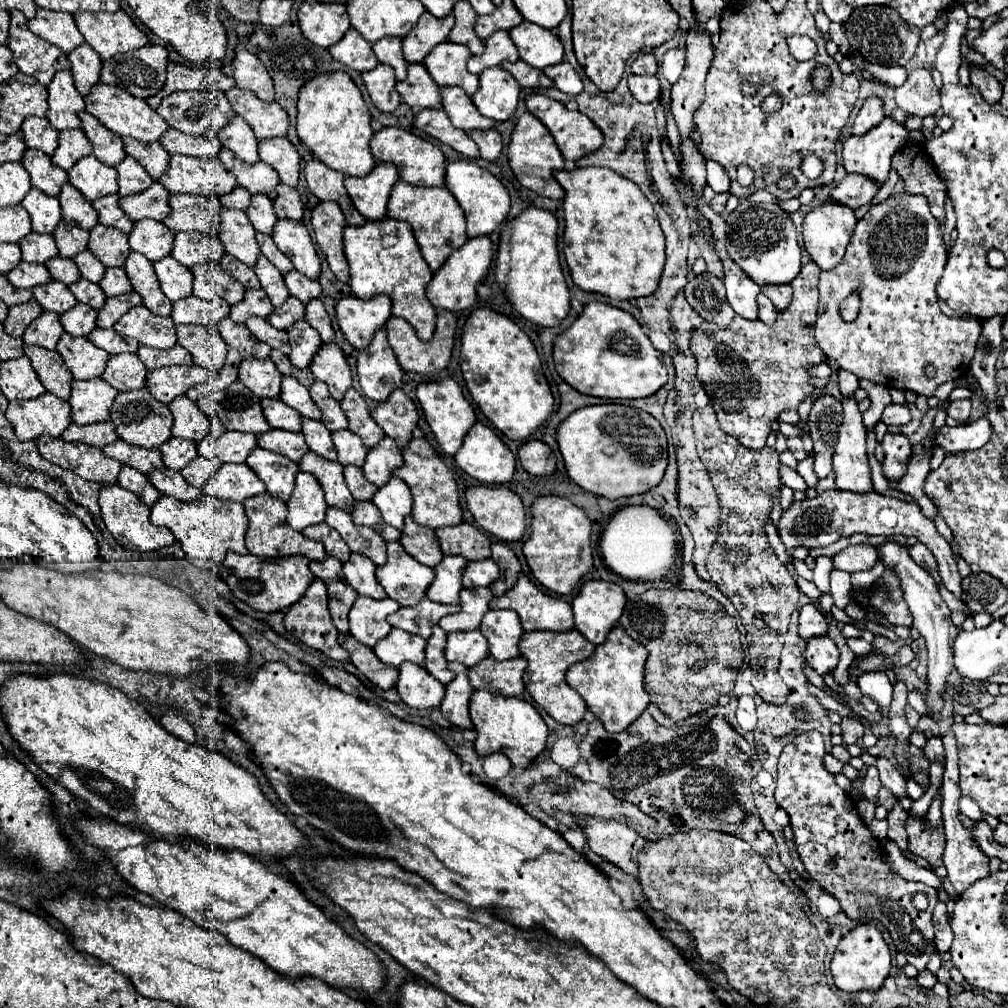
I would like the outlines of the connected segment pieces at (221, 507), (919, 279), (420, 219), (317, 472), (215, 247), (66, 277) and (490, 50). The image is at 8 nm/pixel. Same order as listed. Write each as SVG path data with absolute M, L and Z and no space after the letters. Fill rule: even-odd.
M202 494L200 500L194 502L180 502L170 496L162 496L154 506L150 514L152 524L170 528L174 538L180 542L186 560L190 560L196 568L214 568L220 566L226 552L232 550L236 554L246 554L244 536L248 530L248 516L242 504L228 502L228 500L216 500L214 496Z
M900 190L886 202L872 204L864 218L860 218L842 262L836 268L820 274L818 290L824 312L814 324L814 334L824 354L834 358L842 370L848 370L858 378L868 378L876 384L886 384L886 388L912 390L924 396L932 396L936 386L942 382L968 376L968 364L974 356L982 324L974 316L952 318L940 312L935 288L946 266L946 256L948 246L944 242L942 226L932 216L926 196ZM852 292L860 294L860 312L854 322L846 322L840 316L840 304ZM926 364L936 366L934 378L924 376Z
M398 180L388 202L388 216L396 220L404 220L412 226L416 242L422 250L424 260L432 268L432 272L438 272L440 266L448 260L448 256L466 244L466 224L464 224L464 212L456 204L456 198L446 188L420 188L412 186L404 180Z
M308 452L304 456L304 460L300 462L300 470L316 476L316 480L320 482L320 486L326 494L328 506L340 508L344 512L354 510L356 500L352 498L352 494L344 482L340 462L332 462L332 460L326 460L322 456L316 456L316 452Z
M178 232L174 238L172 256L186 268L204 262L220 262L224 254L224 246L216 238L200 232Z
M52 258L44 266L50 270L50 274L52 274L54 280L64 282L66 286L70 286L76 280L80 280L80 272L78 272L74 260L68 260L68 258Z
M500 30L500 32L494 32L486 40L484 54L472 56L468 60L468 70L472 74L480 74L482 70L486 70L490 66L496 66L496 64L502 64L504 60L516 62L516 60L520 60L520 56L518 56L518 50L516 50L512 38L508 36L508 32L506 30Z

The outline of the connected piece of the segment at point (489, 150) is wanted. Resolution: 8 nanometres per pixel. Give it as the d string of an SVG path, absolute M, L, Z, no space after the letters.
M494 128L490 130L474 130L470 138L478 144L480 148L480 158L484 160L496 160L502 152L502 136Z

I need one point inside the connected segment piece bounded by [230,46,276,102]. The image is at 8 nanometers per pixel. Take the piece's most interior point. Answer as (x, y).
(249, 73)

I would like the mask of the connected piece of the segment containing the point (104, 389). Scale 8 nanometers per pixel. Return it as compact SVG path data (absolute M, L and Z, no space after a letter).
M92 378L92 380L74 380L72 382L72 420L74 424L94 424L94 422L108 422L110 408L118 396L106 380Z

